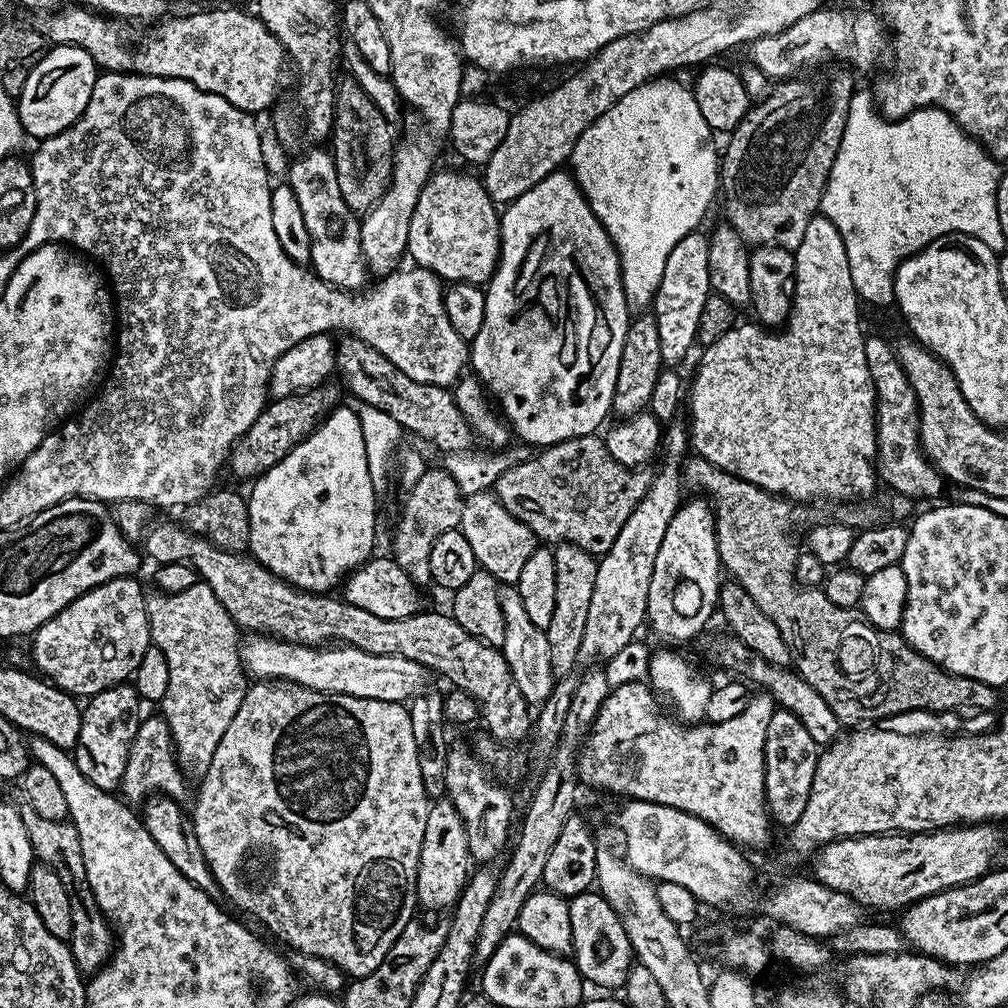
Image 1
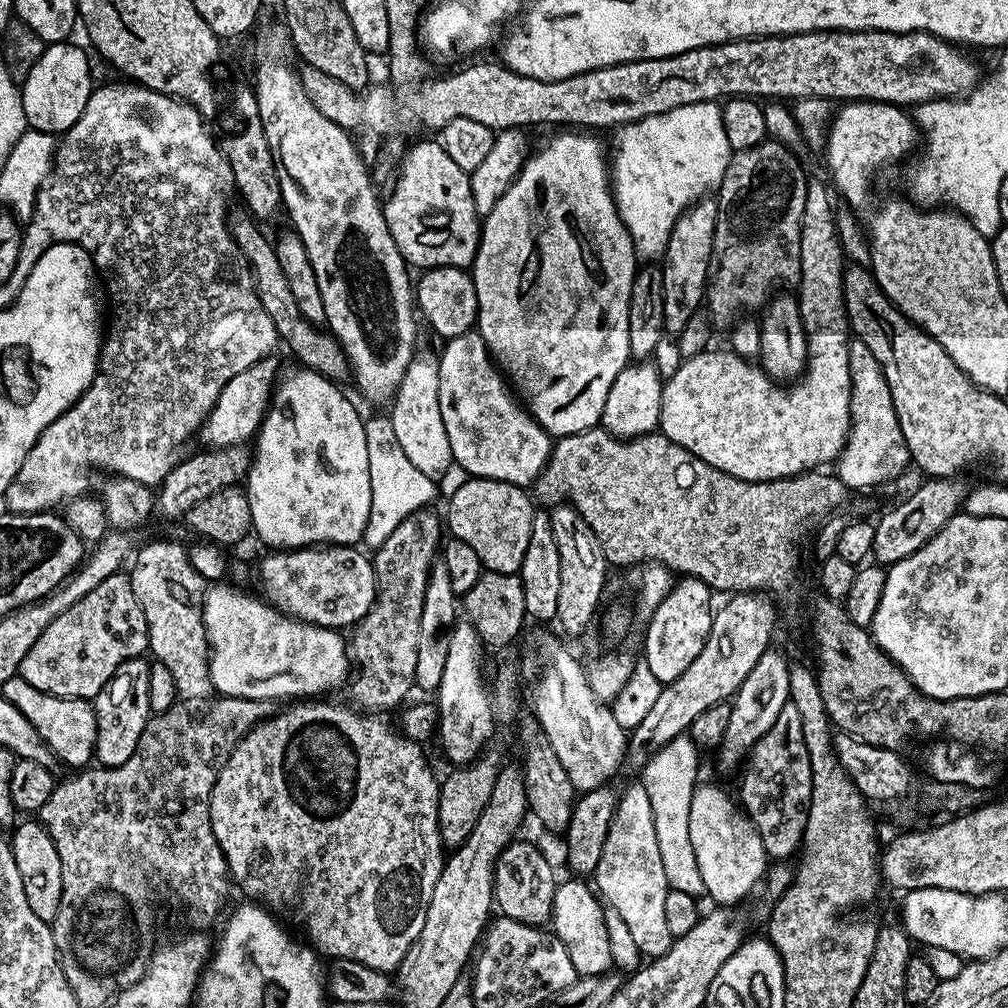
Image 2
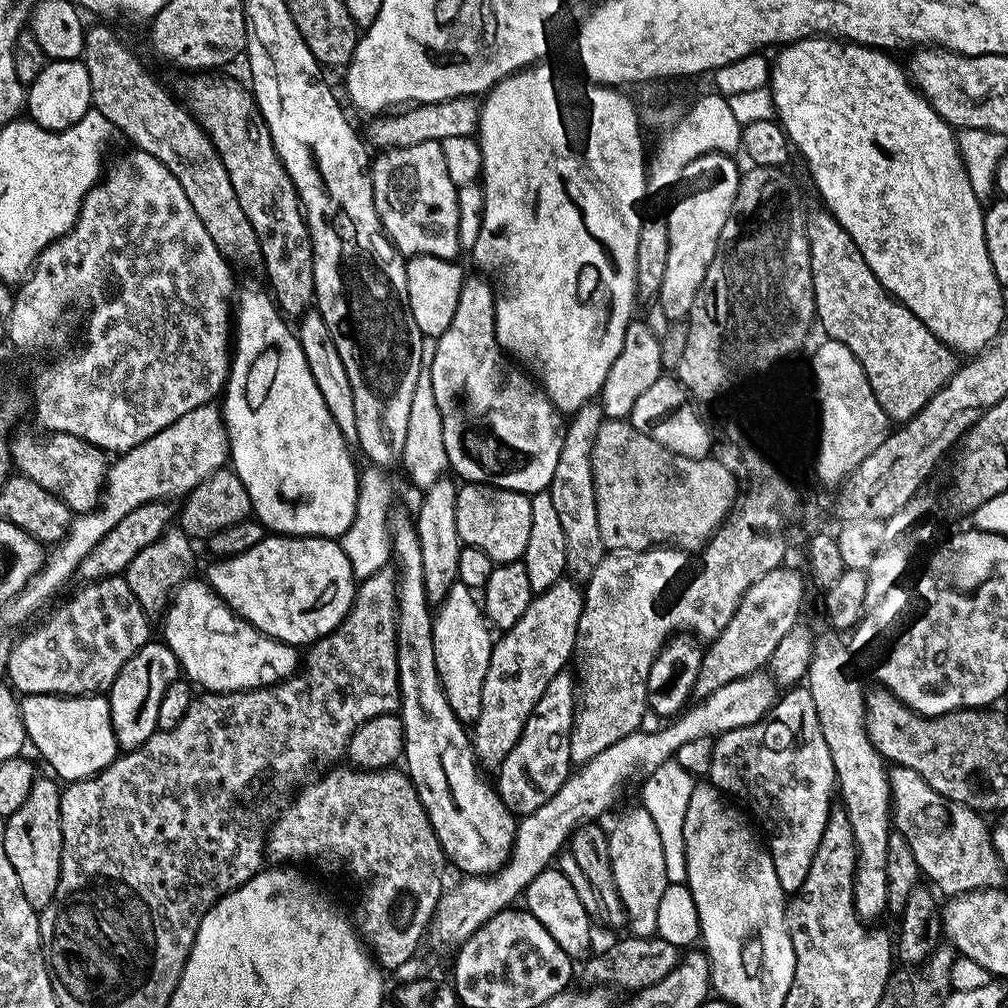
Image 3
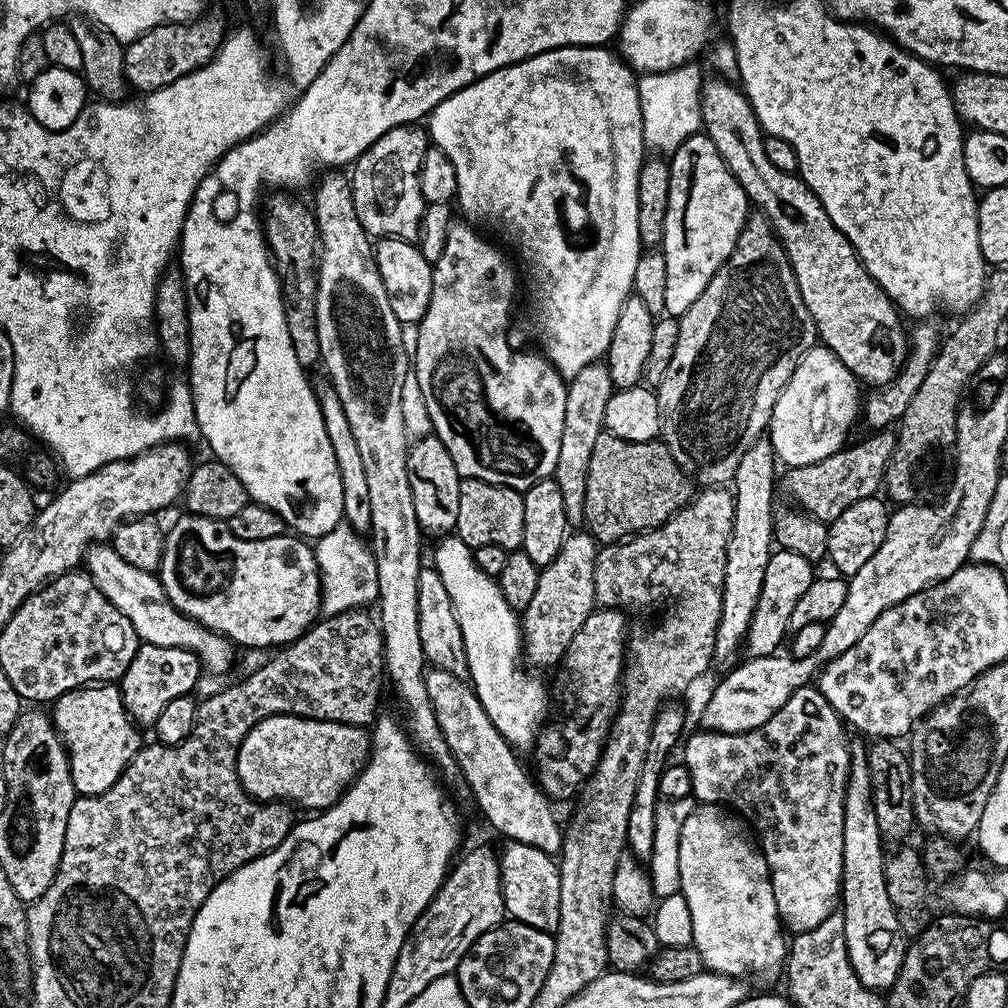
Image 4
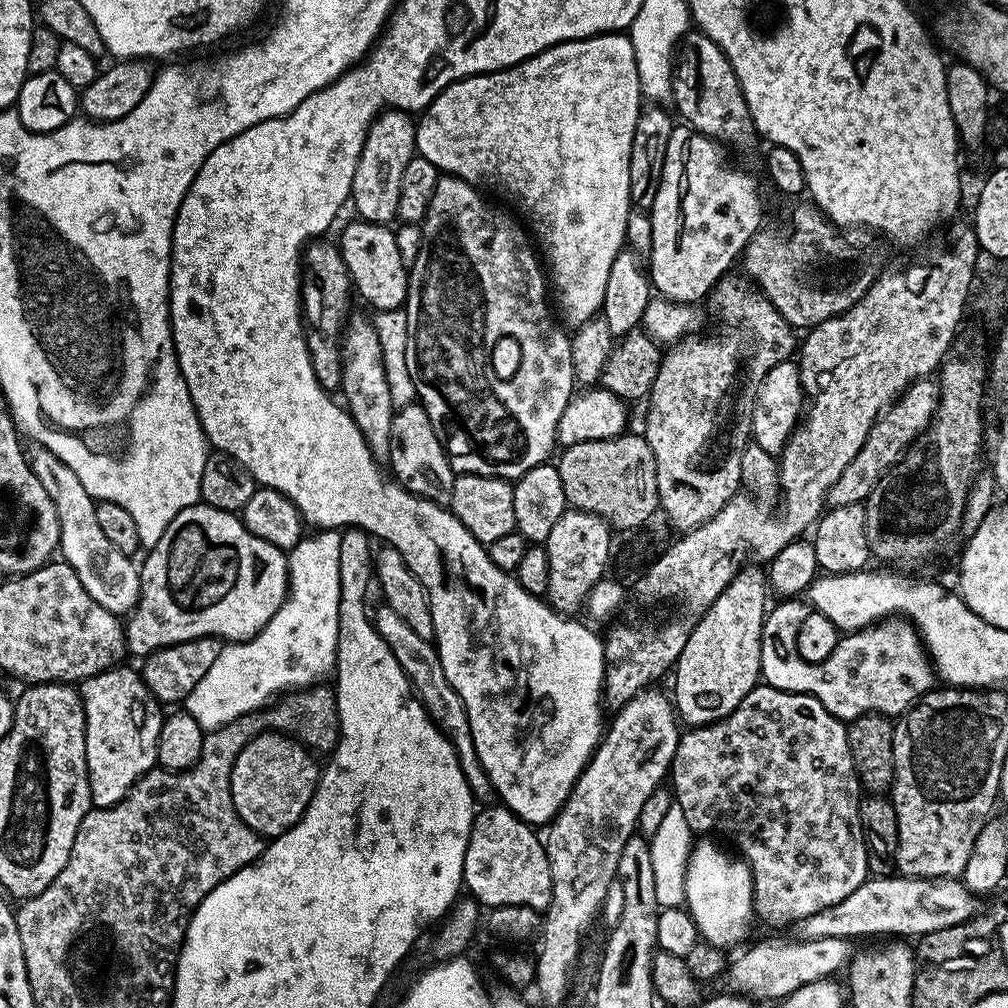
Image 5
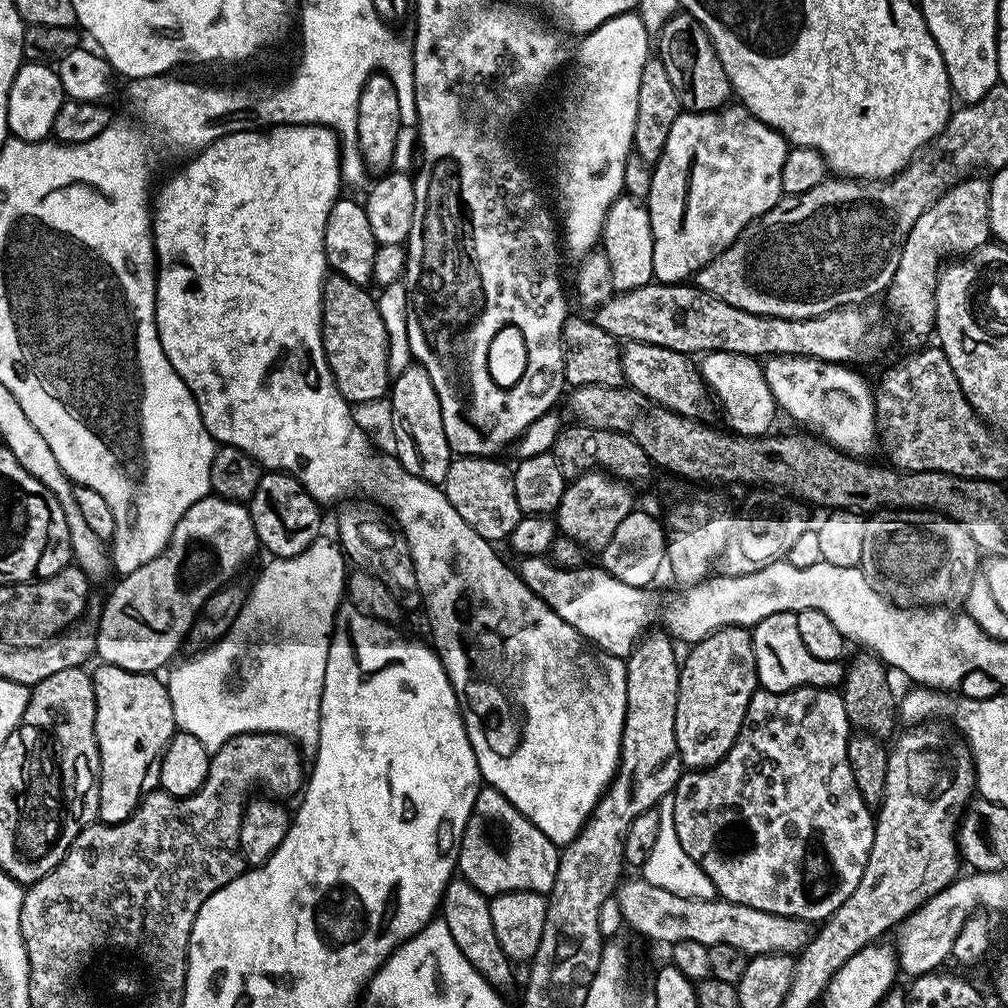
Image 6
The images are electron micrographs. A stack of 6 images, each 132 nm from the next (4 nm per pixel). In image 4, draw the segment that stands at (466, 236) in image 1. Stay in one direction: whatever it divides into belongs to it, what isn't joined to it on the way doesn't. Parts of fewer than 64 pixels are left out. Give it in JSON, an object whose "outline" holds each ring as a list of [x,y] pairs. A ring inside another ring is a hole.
{"outline":[[[419,123],[403,124],[382,134],[357,158],[350,172],[352,201],[369,237],[415,241],[421,235],[426,201],[420,189],[420,164],[429,147],[430,137]]]}

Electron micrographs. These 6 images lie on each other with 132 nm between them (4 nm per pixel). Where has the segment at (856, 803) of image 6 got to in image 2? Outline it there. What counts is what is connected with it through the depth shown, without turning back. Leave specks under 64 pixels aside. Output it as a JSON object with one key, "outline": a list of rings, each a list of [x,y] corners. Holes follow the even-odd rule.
{"outline":[[[791,702],[782,706],[782,714],[774,718],[774,726],[770,726],[770,730],[762,734],[762,738],[748,753],[740,774],[738,800],[743,811],[757,827],[758,834],[761,835],[766,856],[776,862],[787,861],[789,859],[787,856],[795,857],[804,842],[804,831],[810,810],[812,779],[810,778],[810,754],[806,754],[806,741],[802,738],[802,718]]]}

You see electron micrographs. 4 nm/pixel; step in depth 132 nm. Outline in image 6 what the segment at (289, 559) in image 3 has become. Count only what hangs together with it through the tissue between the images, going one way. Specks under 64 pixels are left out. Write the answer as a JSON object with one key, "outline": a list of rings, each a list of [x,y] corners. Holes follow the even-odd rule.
{"outline":[[[209,494],[202,497],[198,502],[194,502],[194,506],[190,506],[190,510],[186,510],[186,514],[182,514],[182,518],[178,522],[178,526],[174,528],[174,534],[168,540],[168,545],[162,549],[157,556],[150,562],[146,562],[142,566],[138,566],[127,574],[119,577],[120,581],[116,584],[116,589],[108,596],[108,601],[103,601],[100,610],[100,625],[98,626],[98,634],[96,635],[96,656],[105,664],[113,664],[122,670],[130,670],[131,672],[151,672],[159,673],[160,667],[175,654],[180,648],[180,643],[186,640],[186,637],[192,631],[192,625],[196,623],[196,617],[199,616],[201,608],[209,600],[213,594],[224,587],[225,584],[231,584],[237,579],[236,576],[240,572],[240,567],[258,552],[258,541],[256,531],[254,530],[254,522],[250,518],[247,507],[243,504],[236,504],[232,500],[223,500],[221,496]]]}

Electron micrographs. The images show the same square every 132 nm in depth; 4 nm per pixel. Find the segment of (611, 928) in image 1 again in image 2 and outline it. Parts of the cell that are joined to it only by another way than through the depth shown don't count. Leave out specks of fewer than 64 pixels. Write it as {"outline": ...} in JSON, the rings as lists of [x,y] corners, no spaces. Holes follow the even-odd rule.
{"outline":[[[568,878],[565,882],[557,883],[554,894],[554,910],[550,921],[551,931],[566,946],[566,954],[570,954],[570,962],[574,962],[574,970],[580,976],[600,976],[603,972],[613,967],[610,954],[610,937],[606,934],[606,922],[604,921],[605,905],[601,902],[597,893],[591,887],[588,888],[583,879]]]}

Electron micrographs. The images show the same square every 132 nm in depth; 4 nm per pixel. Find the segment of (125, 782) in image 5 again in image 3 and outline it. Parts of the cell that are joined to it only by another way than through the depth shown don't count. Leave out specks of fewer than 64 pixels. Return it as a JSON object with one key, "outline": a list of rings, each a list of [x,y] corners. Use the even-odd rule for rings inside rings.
{"outline":[[[107,695],[24,696],[20,700],[20,717],[28,735],[27,743],[40,751],[57,781],[85,780],[116,760],[118,745]]]}

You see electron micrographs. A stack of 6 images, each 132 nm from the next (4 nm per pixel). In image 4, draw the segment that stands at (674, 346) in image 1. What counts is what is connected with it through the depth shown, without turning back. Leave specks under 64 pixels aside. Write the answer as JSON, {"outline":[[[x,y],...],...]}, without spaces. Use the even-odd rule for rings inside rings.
{"outline":[[[707,134],[686,138],[670,156],[670,202],[662,251],[666,262],[665,313],[682,317],[726,262],[750,215],[750,201]]]}

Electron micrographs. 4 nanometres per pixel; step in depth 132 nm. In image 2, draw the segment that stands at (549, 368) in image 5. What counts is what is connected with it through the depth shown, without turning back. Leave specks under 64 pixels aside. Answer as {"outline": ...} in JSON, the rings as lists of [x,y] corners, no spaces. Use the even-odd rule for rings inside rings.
{"outline":[[[479,331],[458,334],[445,344],[448,345],[438,352],[438,407],[442,409],[442,423],[446,425],[446,438],[450,438],[453,461],[457,465],[461,464],[473,477],[508,481],[520,487],[531,485],[552,453],[553,437],[549,436],[548,431],[514,395],[513,389],[494,363]]]}

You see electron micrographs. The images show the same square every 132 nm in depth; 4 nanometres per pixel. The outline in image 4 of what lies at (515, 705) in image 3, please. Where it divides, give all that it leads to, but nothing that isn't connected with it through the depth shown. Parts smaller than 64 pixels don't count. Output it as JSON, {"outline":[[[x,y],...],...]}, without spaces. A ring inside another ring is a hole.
{"outline":[[[576,530],[565,536],[562,550],[558,550],[554,562],[540,569],[534,598],[530,606],[526,606],[520,620],[522,656],[529,665],[532,663],[536,668],[552,668],[556,664],[557,667],[563,661],[574,634],[582,630],[582,622],[586,622],[586,618],[597,607],[594,594],[597,551],[597,541],[587,531]]]}

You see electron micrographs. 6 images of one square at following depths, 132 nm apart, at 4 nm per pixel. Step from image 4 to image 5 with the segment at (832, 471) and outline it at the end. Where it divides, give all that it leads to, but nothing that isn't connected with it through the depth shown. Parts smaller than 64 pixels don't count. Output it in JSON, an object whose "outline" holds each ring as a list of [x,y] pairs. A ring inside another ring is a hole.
{"outline":[[[932,378],[916,380],[905,392],[901,392],[876,419],[874,426],[866,434],[866,440],[862,442],[858,454],[854,454],[854,460],[850,462],[850,466],[842,470],[838,482],[830,486],[827,503],[833,508],[863,504],[868,499],[868,495],[881,483],[880,475],[887,468],[889,471],[908,451],[911,444],[920,439],[921,432],[927,428],[932,415],[936,412],[939,397],[940,385]]]}

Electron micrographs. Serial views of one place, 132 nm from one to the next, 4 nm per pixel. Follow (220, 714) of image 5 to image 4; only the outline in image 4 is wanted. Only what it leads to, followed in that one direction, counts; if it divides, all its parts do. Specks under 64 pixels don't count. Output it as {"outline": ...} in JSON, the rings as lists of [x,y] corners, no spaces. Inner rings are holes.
{"outline":[[[338,523],[334,530],[315,541],[316,564],[320,567],[320,602],[328,614],[364,610],[378,600],[378,570],[371,547],[349,524]]]}

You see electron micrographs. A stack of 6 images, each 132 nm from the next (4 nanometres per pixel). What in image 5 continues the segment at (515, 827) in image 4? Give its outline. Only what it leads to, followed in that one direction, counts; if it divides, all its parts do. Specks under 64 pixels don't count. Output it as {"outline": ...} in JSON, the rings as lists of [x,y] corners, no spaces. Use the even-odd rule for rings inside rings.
{"outline":[[[381,606],[377,612],[374,612],[374,623],[376,633],[388,643],[394,658],[398,658],[398,664],[408,675],[408,681],[412,683],[412,691],[415,692],[420,703],[424,705],[428,716],[440,727],[440,731],[451,740],[460,759],[460,769],[470,786],[473,797],[477,801],[486,799],[488,795],[491,797],[494,789],[484,772],[484,767],[480,765],[480,760],[476,756],[470,726],[468,725],[466,706],[462,702],[462,698],[458,698],[454,686],[450,686],[450,678],[446,678],[446,670],[442,670],[442,662],[436,653],[435,643],[432,640],[422,638],[392,608],[387,606]]]}

